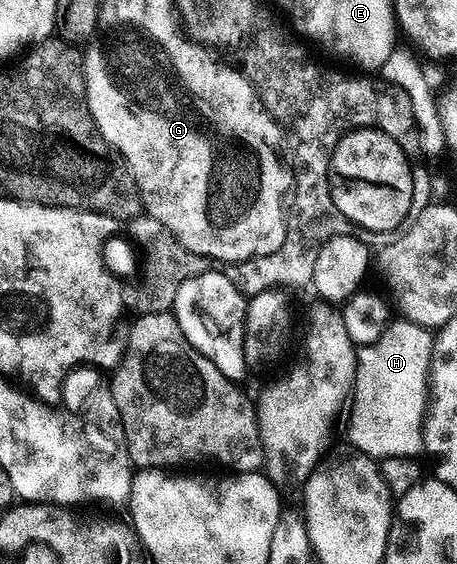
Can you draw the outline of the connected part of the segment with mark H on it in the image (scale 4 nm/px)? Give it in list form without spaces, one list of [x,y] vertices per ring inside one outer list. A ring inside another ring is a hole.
[[[399,317],[388,323],[377,341],[358,348],[355,390],[349,400],[351,420],[347,423],[347,435],[354,450],[370,455],[376,461],[415,457],[423,451],[423,416],[429,398],[434,344],[428,328]]]

